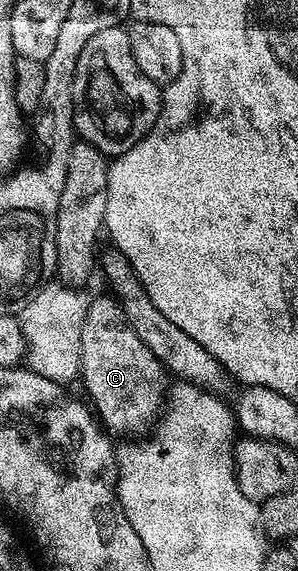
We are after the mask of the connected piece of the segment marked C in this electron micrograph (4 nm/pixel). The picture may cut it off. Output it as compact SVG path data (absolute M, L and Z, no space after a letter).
M95 296L88 315L84 315L84 327L80 331L80 382L107 434L122 437L118 439L142 439L153 430L163 412L168 381L156 355L152 355L152 351L140 343L140 335L132 331L121 304L113 296L105 296Z

